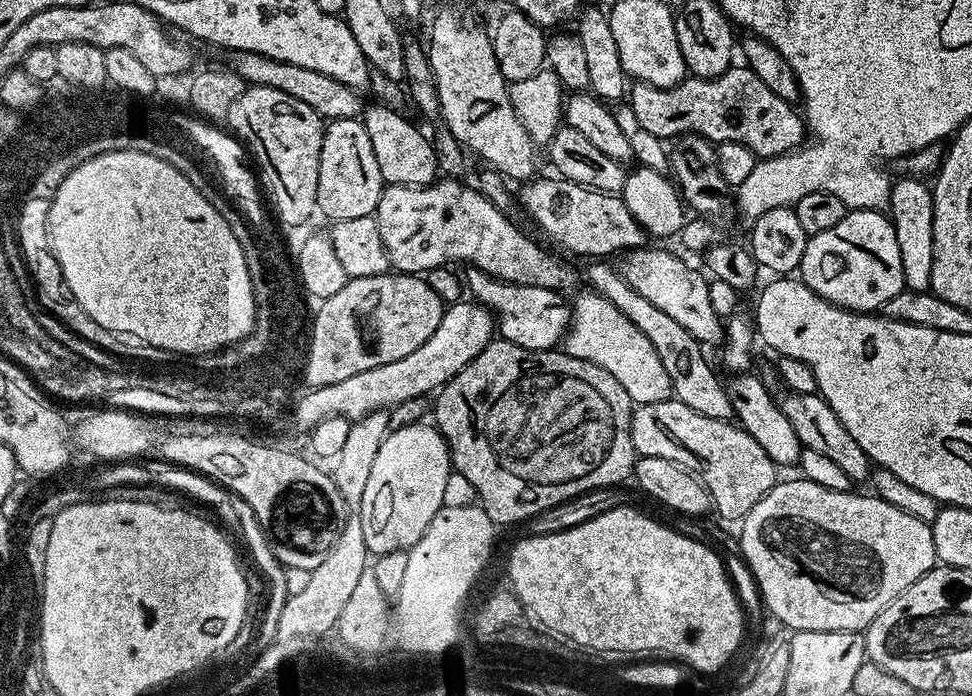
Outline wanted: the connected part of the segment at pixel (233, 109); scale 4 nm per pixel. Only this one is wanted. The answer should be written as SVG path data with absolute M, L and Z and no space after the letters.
M248 86L245 87L244 92L242 95L238 98L238 102L234 102L234 106L230 106L230 110L228 111L228 115L226 117L226 124L229 124L231 135L236 138L236 140L243 142L246 145L247 151L252 151L252 156L254 159L256 159L256 164L258 167L260 167L260 172L258 170L258 180L259 183L262 185L263 191L266 193L268 191L268 196L270 199L272 199L272 204L274 207L276 207L276 212L278 215L280 215L280 220L284 224L304 224L307 222L308 219L311 218L312 212L313 216L314 213L317 211L316 206L316 195L318 194L318 158L320 157L320 151L322 150L322 138L324 137L324 129L326 127L325 121L320 119L320 116L318 113L316 113L314 110L310 110L310 106L306 106L306 102L298 102L298 98L290 98L290 94L282 94L282 90L270 90L270 86Z

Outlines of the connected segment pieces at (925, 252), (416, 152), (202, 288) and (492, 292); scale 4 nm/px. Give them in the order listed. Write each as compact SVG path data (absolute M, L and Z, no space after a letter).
M900 178L897 181L896 185L891 185L887 200L889 199L888 204L892 207L890 219L894 226L894 238L898 238L898 254L902 257L904 286L910 290L927 292L932 286L932 271L934 270L932 189L920 178Z
M372 102L365 107L362 114L374 156L387 185L412 184L424 185L435 181L438 171L435 152L429 137L424 135L405 117L404 114L394 113L388 108Z
M119 149L117 152L104 152L100 156L90 157L84 164L78 165L56 187L55 192L51 193L47 247L56 255L56 260L60 263L61 273L59 272L59 275L67 291L80 304L82 310L107 331L135 338L141 345L160 348L169 354L199 356L201 353L219 352L222 348L229 348L232 344L237 344L242 338L246 338L246 334L250 334L254 326L256 317L254 294L250 286L246 258L243 257L242 246L238 238L234 238L230 226L226 226L226 218L222 218L222 214L218 214L218 210L214 210L214 206L210 206L210 202L202 198L202 194L198 194L194 182L190 182L186 174L174 170L174 166L163 161L162 158L155 157L154 154L140 153L132 149Z
M469 267L467 272L468 288L473 292L475 303L483 304L492 313L503 339L535 352L555 349L559 345L556 343L565 339L572 323L572 313L557 289L511 284L486 274L480 268Z

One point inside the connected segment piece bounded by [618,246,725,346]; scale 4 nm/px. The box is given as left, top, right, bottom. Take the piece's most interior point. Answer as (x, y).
(667, 281)

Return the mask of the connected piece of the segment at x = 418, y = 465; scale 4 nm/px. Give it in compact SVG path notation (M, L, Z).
M417 422L389 431L378 450L378 458L374 458L374 467L370 470L370 479L366 481L366 490L362 493L362 506L359 510L362 518L362 538L366 538L369 553L381 556L387 552L399 552L415 546L433 518L445 507L443 490L446 488L449 473L448 444L431 423Z

